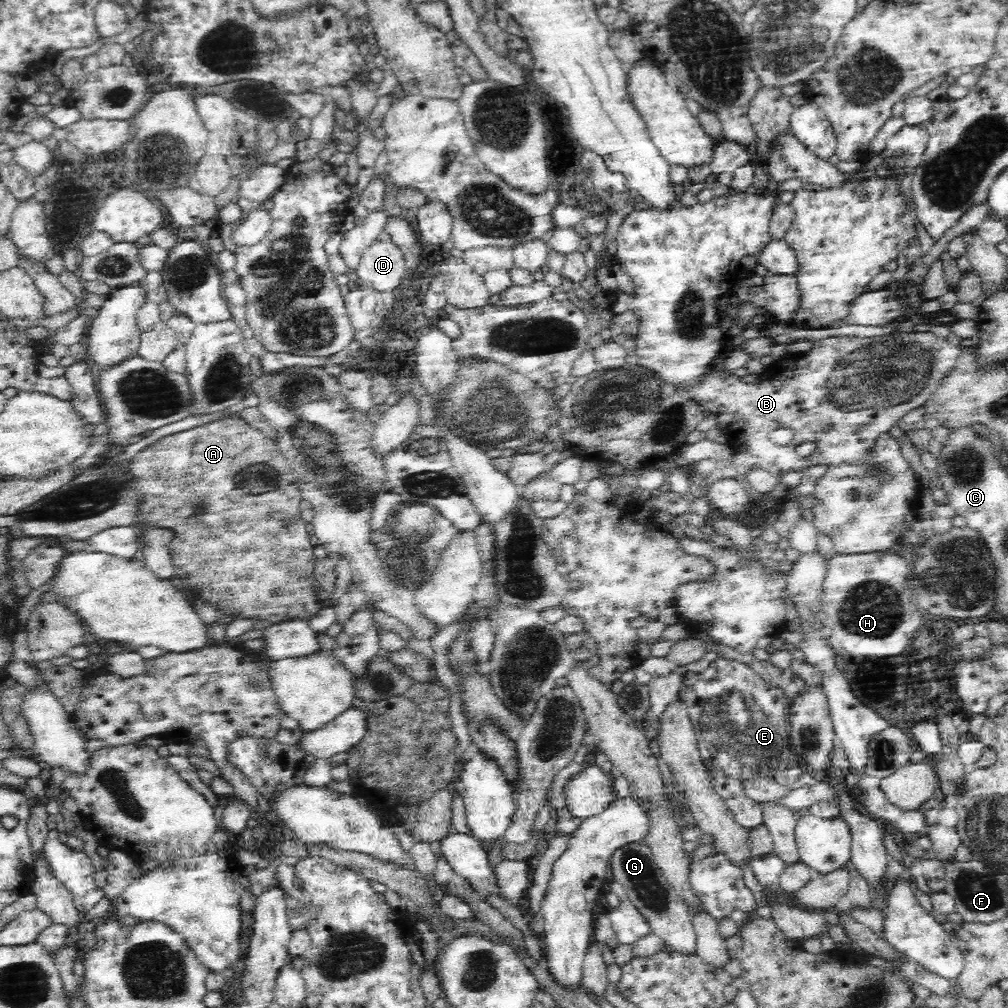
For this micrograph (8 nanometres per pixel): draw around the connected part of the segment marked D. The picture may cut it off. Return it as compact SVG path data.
M375 240L361 256L354 272L361 282L369 283L374 290L392 295L408 274L407 261L398 245L392 241Z

